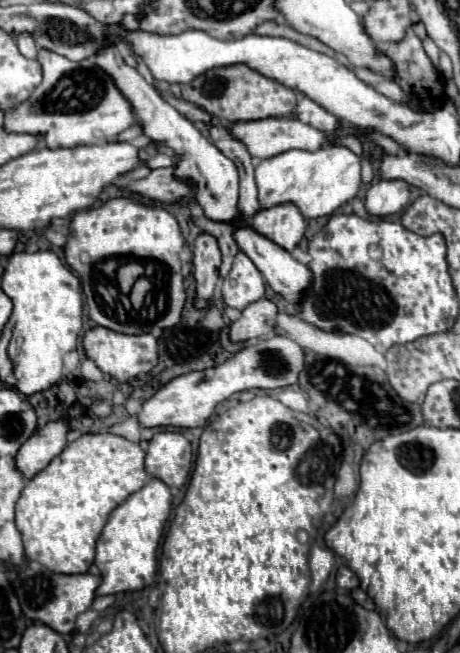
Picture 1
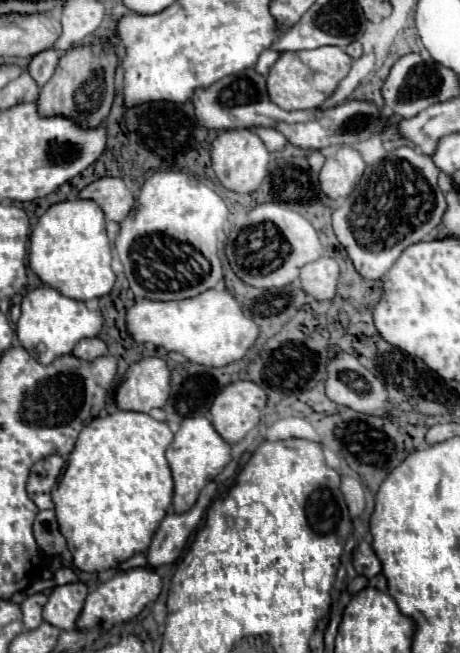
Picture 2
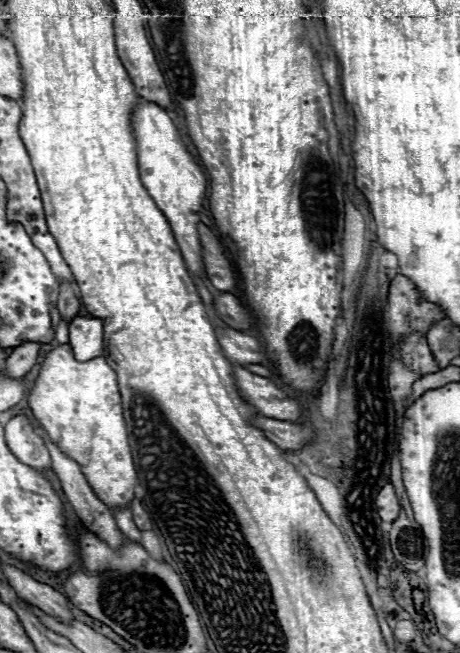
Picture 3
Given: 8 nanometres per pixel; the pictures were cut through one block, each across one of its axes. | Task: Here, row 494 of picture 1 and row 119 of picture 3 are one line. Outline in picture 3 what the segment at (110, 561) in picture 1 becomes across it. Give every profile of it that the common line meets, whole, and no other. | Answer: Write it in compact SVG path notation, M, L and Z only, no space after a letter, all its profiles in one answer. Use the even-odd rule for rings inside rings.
M140 100L132 110L132 130L138 146L138 166L142 184L146 186L148 194L158 204L158 208L164 212L166 220L170 222L188 270L200 278L206 278L200 238L196 230L196 224L200 222L198 212L202 210L202 200L206 192L206 176L200 170L200 166L192 160L186 146L182 144L182 138L176 126L172 124L168 112L158 104Z

